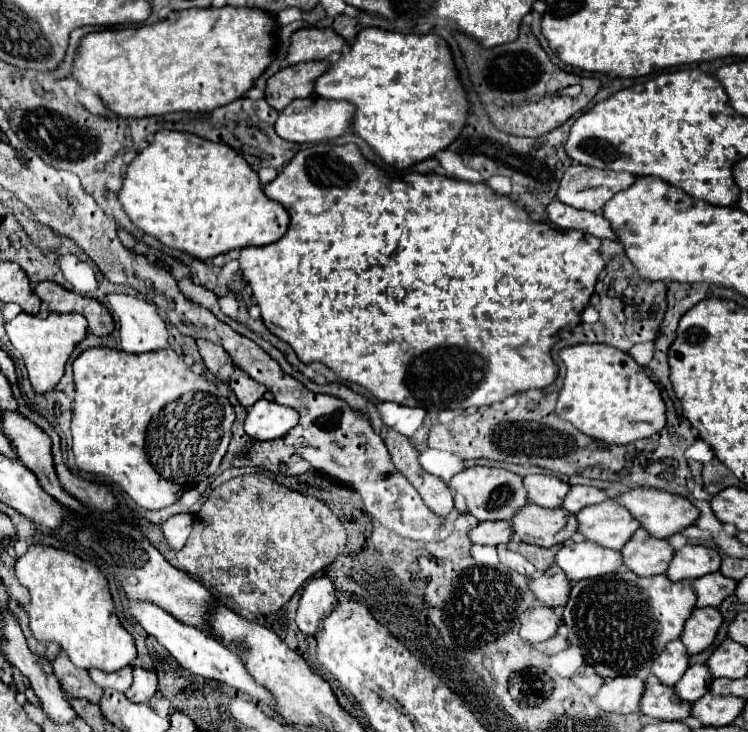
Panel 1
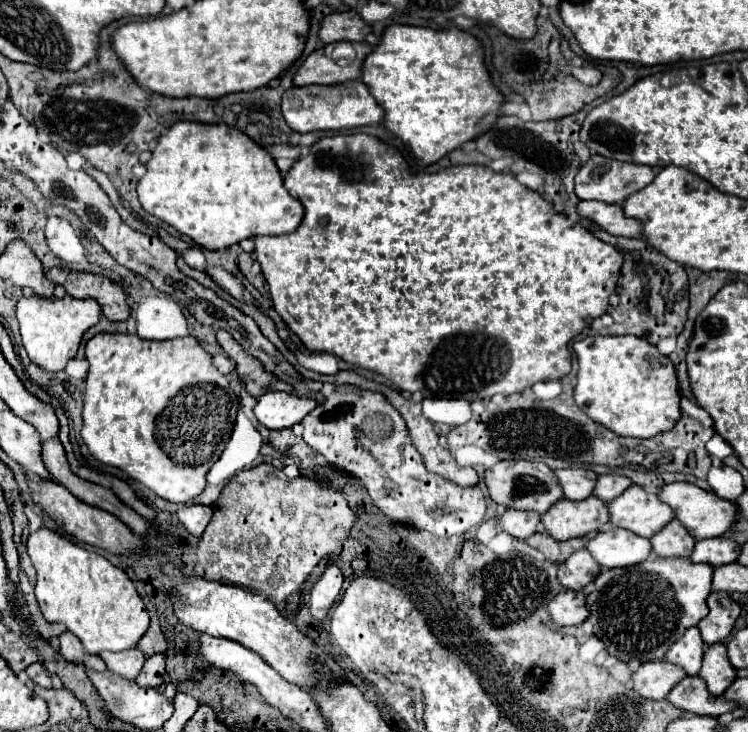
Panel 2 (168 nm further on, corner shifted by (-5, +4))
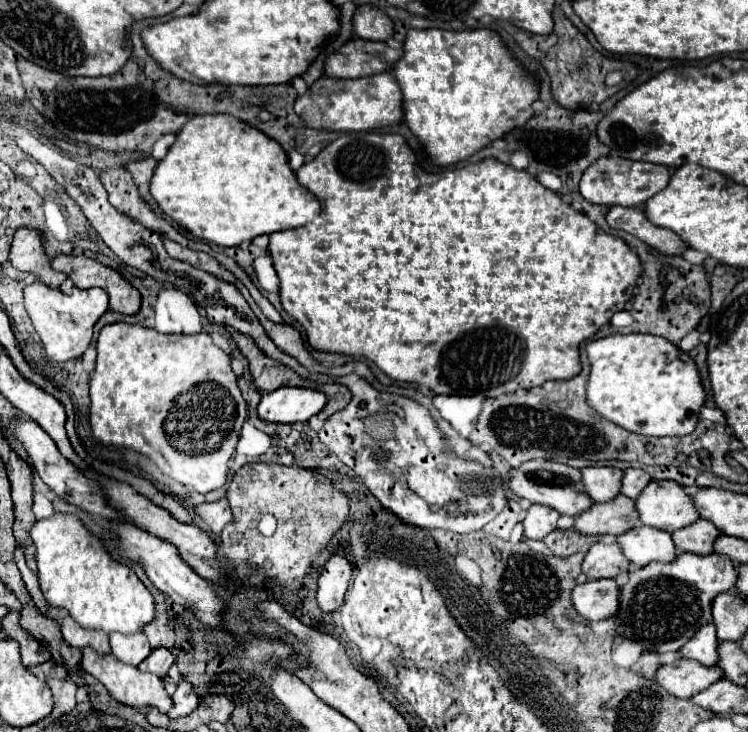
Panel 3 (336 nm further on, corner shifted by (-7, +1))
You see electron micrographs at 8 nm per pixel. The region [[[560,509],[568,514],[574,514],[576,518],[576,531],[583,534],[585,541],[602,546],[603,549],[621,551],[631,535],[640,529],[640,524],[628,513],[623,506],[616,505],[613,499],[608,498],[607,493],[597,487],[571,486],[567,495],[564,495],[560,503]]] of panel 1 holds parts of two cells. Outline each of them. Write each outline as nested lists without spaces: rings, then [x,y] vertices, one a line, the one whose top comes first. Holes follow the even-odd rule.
[[[571,486],[567,495],[564,495],[560,503],[560,509],[563,509],[568,514],[577,514],[579,510],[594,504],[600,504],[608,500],[608,495],[602,489],[597,487],[587,486]]]
[[[608,498],[600,504],[586,506],[574,514],[576,518],[576,531],[583,534],[585,541],[593,542],[595,545],[602,546],[603,549],[621,551],[631,535],[640,529],[640,524],[628,513],[623,506],[616,505],[613,499]]]

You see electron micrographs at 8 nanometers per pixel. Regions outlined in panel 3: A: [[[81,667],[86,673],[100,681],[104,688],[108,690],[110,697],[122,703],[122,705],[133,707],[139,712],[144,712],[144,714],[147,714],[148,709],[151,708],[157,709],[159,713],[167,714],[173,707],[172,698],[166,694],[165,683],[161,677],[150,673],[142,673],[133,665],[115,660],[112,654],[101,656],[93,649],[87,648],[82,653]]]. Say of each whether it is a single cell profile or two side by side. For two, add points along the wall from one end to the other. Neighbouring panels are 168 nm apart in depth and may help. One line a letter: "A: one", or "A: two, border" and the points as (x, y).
A: one

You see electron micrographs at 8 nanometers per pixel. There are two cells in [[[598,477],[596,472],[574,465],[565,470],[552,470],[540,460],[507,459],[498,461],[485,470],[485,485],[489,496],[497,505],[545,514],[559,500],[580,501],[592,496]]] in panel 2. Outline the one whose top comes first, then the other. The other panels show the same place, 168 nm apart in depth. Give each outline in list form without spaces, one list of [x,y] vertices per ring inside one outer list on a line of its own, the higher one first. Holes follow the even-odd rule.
[[[523,458],[498,461],[485,470],[485,481],[492,500],[507,509],[532,510],[545,514],[553,504],[564,499],[564,491],[555,470],[540,460]]]
[[[571,465],[568,469],[555,470],[564,499],[580,501],[593,495],[597,485],[596,472]]]

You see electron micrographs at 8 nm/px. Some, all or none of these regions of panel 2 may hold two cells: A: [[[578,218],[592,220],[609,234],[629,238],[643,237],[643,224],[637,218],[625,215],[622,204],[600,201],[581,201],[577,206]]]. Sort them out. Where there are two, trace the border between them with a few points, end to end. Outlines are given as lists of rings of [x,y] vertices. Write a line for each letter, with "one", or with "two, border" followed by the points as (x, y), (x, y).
A: one

